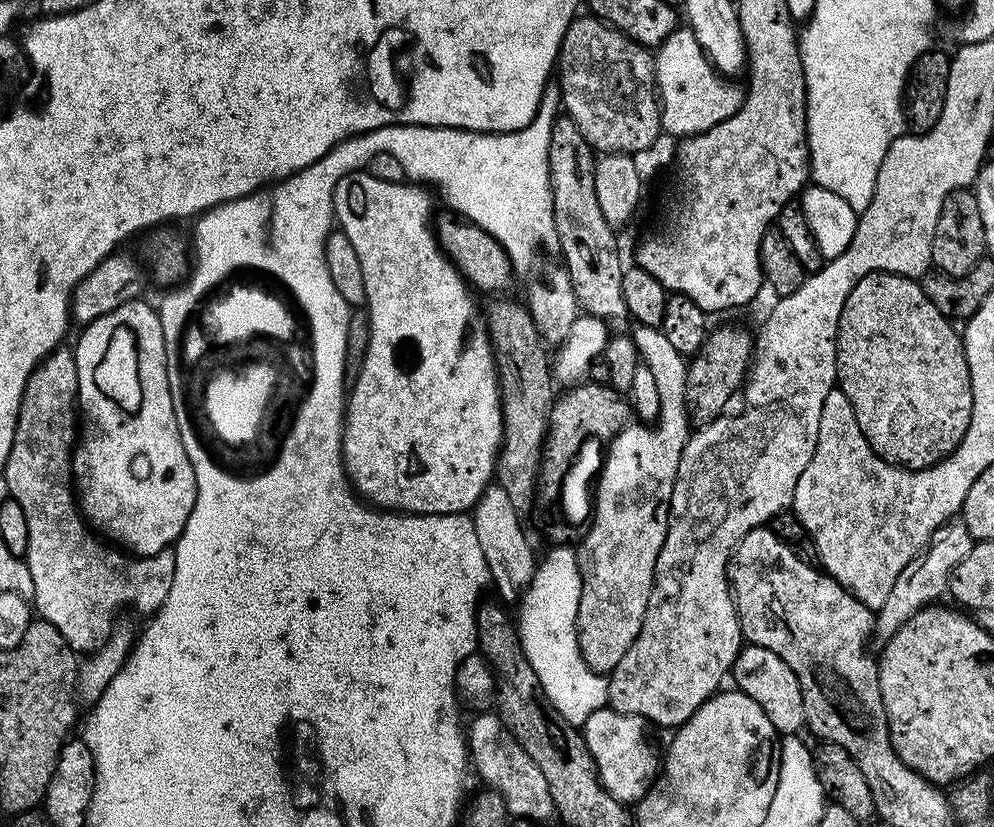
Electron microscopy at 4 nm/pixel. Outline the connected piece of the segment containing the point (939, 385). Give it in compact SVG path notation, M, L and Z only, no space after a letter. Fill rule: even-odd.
M871 272L866 274L850 290L846 298L846 306L842 306L842 318L838 322L836 335L836 382L846 394L850 406L854 410L854 418L866 438L866 442L887 464L895 464L897 468L929 468L944 457L951 454L962 442L966 430L970 426L970 410L972 409L972 387L970 386L970 366L966 366L966 354L961 333L951 319L948 319L930 302L923 292L919 279L910 276L900 276L896 272Z

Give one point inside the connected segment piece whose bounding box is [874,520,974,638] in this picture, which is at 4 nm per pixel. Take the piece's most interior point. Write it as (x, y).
(926, 577)

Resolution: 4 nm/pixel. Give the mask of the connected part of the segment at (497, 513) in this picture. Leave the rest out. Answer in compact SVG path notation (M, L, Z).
M491 484L472 510L472 517L478 546L482 546L482 554L486 558L491 587L496 587L501 601L519 601L536 573L538 563L538 556L532 553L532 548L528 545L528 536L520 522L521 515L514 510L506 490L502 490L497 484Z

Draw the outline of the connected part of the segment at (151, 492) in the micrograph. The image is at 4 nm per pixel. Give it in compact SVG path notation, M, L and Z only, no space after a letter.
M144 298L131 300L122 306L118 306L118 310L114 310L94 322L83 325L81 332L84 333L77 338L76 344L74 343L76 365L78 366L78 408L82 413L82 435L79 437L72 453L72 475L74 477L74 488L78 493L78 507L85 521L101 537L107 538L113 545L127 550L137 557L153 556L171 549L182 534L182 530L194 510L194 502L196 501L194 466L190 466L190 458L186 454L186 446L182 446L182 434L178 434L178 418L174 414L174 402L170 394L168 367L166 366L166 342L162 334L160 313L153 305L151 308L146 300Z

